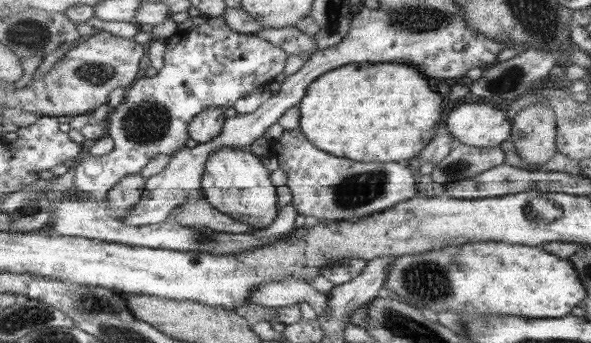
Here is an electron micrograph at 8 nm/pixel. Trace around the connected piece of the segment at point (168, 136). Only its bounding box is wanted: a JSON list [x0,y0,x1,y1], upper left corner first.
[74,16,288,202]

